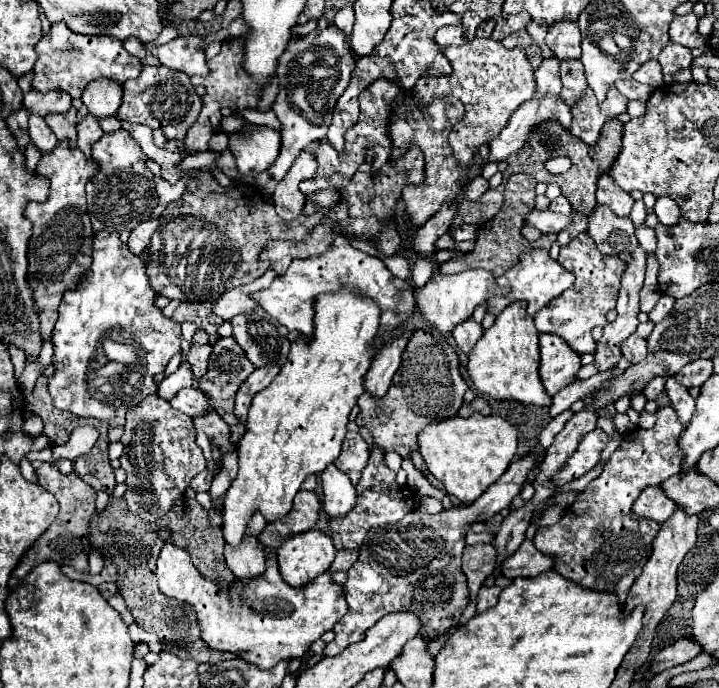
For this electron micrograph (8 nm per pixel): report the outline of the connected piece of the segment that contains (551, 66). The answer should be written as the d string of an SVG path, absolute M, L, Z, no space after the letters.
M544 58L544 62L536 68L536 92L538 94L560 94L560 60Z

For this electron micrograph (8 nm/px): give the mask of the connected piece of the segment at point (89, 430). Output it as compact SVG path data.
M80 426L80 428L76 428L70 434L70 438L68 438L66 444L54 448L54 456L58 460L62 460L62 458L74 460L74 458L78 458L82 454L88 454L92 450L92 446L96 444L96 440L98 440L98 430L96 428L92 428L92 426Z

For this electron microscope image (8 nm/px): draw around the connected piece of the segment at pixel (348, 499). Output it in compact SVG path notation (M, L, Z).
M334 464L320 474L322 506L330 518L346 516L356 504L356 486Z

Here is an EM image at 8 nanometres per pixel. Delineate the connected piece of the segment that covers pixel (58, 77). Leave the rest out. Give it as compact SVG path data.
M58 22L52 26L48 36L42 36L42 40L36 46L38 60L34 66L34 82L32 86L36 90L64 90L72 98L80 98L82 90L98 78L110 78L116 82L126 82L128 78L138 78L142 64L138 58L130 56L122 42L112 36L82 36L74 34L66 28L64 22Z

